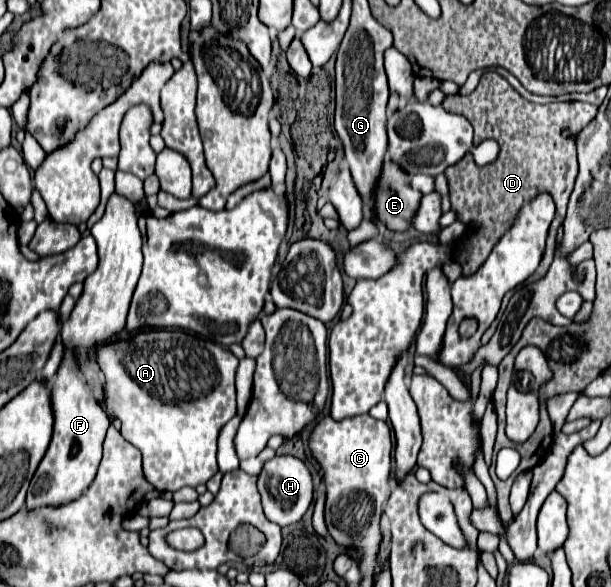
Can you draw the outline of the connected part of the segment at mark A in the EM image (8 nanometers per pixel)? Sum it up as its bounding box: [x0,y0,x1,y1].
[96,331,238,491]

